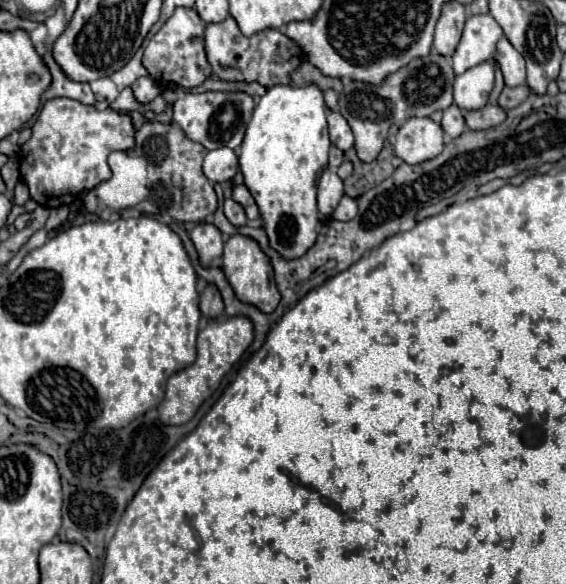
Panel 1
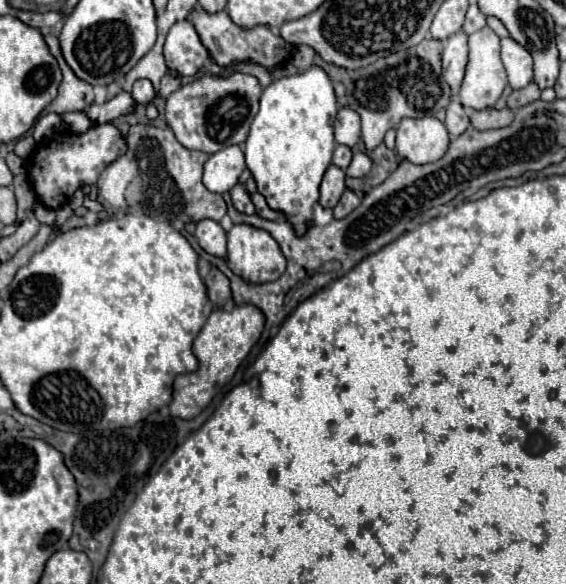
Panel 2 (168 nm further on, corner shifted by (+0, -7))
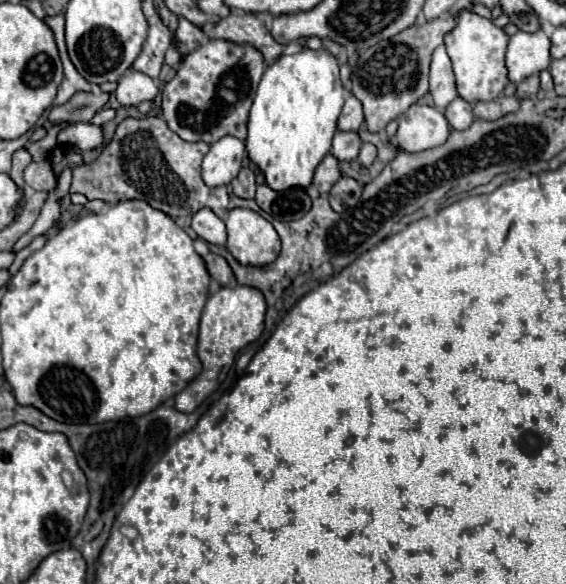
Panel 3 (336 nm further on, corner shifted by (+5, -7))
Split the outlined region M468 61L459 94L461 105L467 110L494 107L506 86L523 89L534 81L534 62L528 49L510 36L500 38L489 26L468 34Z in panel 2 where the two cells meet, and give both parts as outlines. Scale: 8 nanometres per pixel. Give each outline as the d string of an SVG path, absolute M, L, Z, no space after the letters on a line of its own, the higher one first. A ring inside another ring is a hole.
M489 26L482 27L468 34L468 48L468 61L457 98L467 110L494 107L508 86L508 78L501 60L500 37Z
M510 36L500 38L501 60L512 89L523 89L534 81L534 62L528 49Z

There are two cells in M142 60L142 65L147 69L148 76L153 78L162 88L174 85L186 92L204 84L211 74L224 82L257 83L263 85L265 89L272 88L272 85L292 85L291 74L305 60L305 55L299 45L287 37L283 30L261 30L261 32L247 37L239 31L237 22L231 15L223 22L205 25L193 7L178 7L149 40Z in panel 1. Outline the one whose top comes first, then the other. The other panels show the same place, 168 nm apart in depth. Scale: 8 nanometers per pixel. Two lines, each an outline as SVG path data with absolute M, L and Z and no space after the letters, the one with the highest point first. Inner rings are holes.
M178 7L149 40L143 52L143 66L148 76L162 88L174 85L183 92L201 86L211 75L205 51L205 23L193 7Z
M231 15L223 22L206 25L204 39L211 74L224 82L257 83L265 89L272 88L272 85L292 85L291 74L305 60L299 45L287 37L283 30L261 30L247 37L239 31L237 22Z

